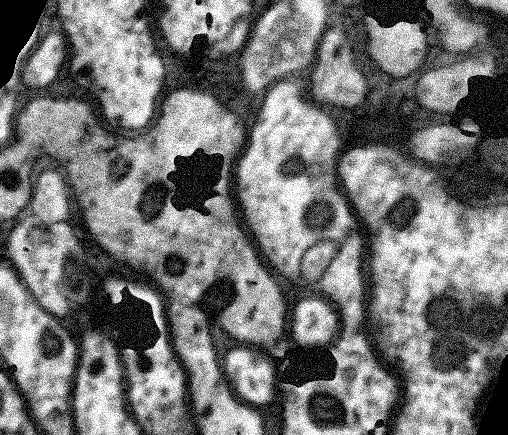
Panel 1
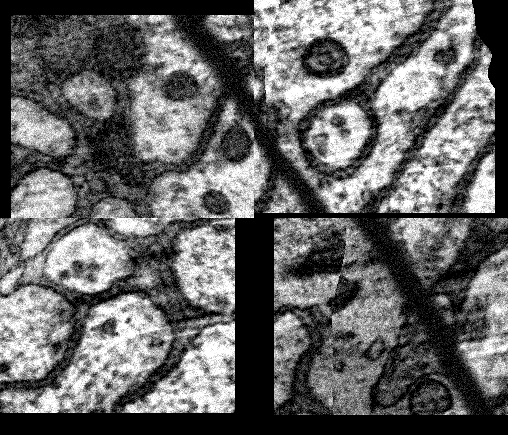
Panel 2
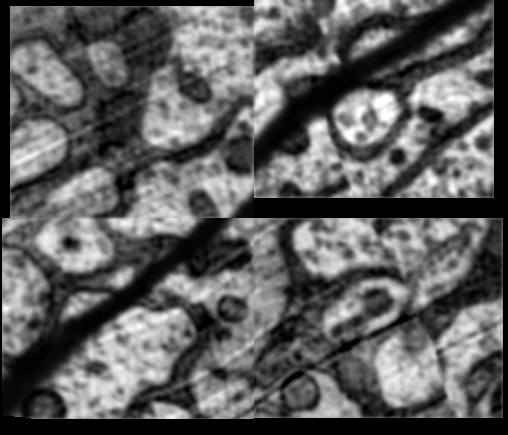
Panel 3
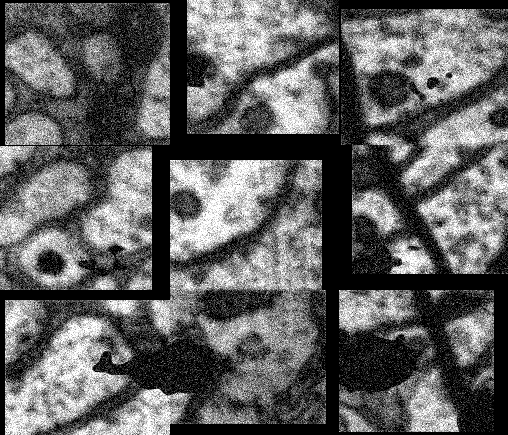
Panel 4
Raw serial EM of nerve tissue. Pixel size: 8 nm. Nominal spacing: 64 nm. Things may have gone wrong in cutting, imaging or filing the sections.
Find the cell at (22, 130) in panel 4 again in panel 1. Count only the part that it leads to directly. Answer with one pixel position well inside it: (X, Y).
(396, 40)

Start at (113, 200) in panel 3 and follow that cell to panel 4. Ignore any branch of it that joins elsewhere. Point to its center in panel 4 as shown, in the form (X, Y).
(59, 187)

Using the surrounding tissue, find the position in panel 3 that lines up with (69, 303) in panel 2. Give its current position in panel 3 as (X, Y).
(48, 279)

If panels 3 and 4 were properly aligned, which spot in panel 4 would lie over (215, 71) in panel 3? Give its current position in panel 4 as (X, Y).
(225, 47)

